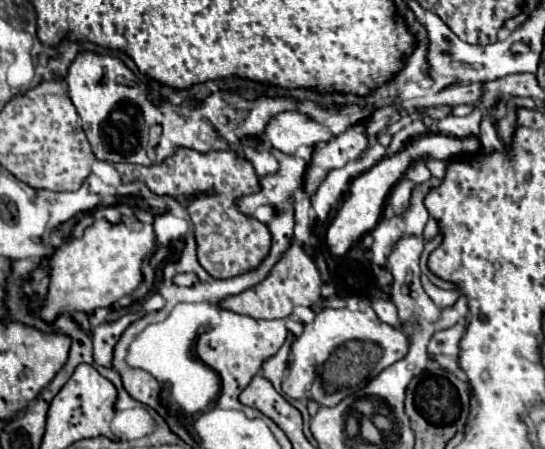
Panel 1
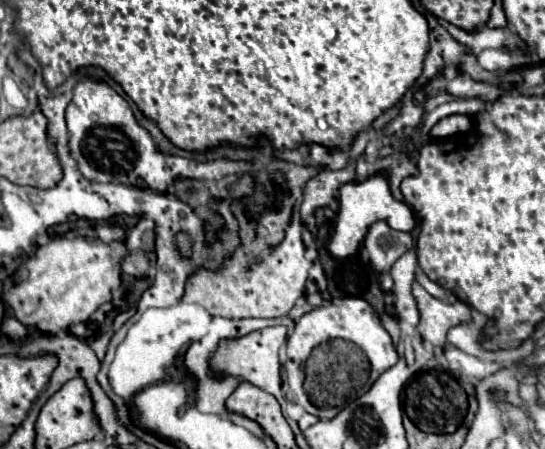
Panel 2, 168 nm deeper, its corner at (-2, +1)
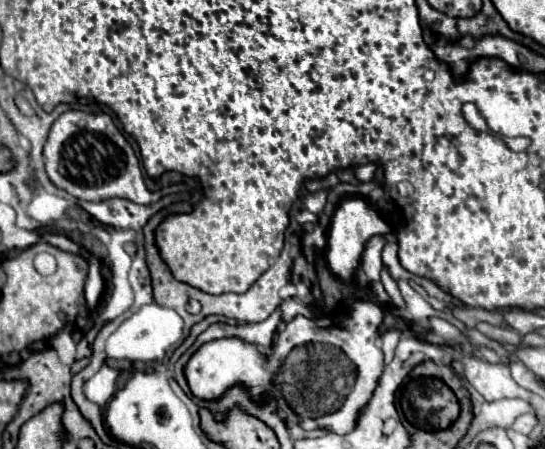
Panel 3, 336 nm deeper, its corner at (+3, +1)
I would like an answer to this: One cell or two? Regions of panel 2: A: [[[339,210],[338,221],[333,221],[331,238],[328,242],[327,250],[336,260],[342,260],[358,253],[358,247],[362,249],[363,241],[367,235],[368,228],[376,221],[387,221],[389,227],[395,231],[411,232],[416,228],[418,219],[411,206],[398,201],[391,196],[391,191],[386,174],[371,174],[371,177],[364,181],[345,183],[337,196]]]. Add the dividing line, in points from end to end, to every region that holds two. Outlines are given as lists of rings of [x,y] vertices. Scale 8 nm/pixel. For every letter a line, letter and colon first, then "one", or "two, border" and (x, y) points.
A: one

